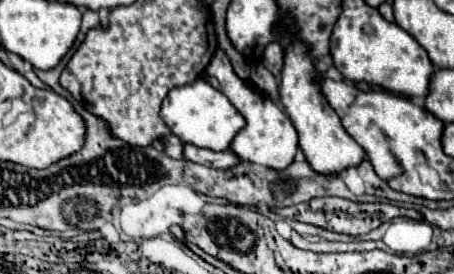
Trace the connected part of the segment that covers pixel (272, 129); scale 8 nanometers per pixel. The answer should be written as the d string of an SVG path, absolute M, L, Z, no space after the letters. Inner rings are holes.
M216 50L214 58L210 60L210 66L206 68L206 76L214 76L220 82L220 90L228 96L228 100L236 106L236 110L246 118L246 126L234 136L230 150L238 154L242 160L260 164L266 168L284 170L286 166L290 166L298 152L298 134L290 118L266 94L250 88L244 80L236 76L224 50Z

